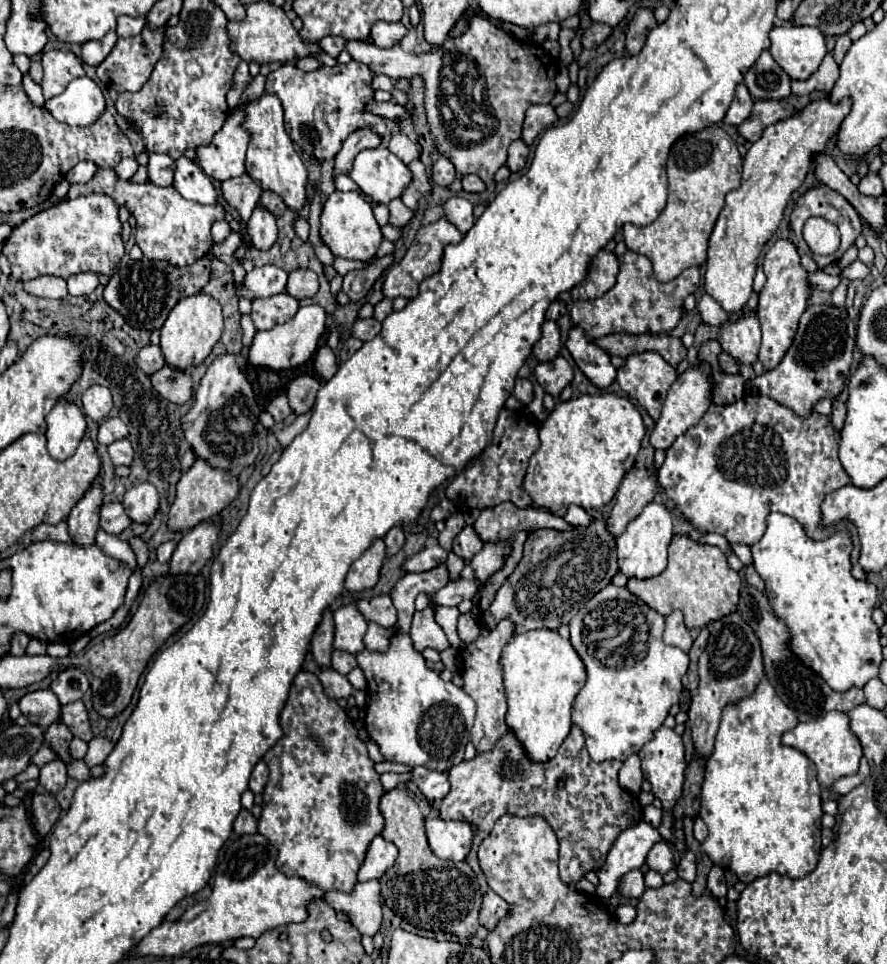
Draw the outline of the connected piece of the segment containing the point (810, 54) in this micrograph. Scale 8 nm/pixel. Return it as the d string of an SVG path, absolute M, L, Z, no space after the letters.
M779 25L771 33L771 55L791 79L807 79L821 65L827 49L817 27Z

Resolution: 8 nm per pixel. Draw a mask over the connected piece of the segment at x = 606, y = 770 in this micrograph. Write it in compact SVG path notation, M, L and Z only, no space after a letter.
M573 725L569 739L561 745L557 757L551 761L531 761L515 733L507 731L495 743L493 751L477 753L471 761L461 761L449 769L451 791L441 801L439 813L443 820L465 819L473 827L473 847L465 861L471 865L483 893L483 905L479 911L479 923L483 927L491 931L499 919L507 915L507 903L489 889L477 861L479 843L491 833L495 821L507 813L521 817L545 817L559 839L559 875L565 883L577 883L585 871L597 871L603 867L605 855L621 831L643 819L643 807L639 799L621 789L617 783L619 767L621 761L615 759L603 763L591 761L585 749L583 731Z

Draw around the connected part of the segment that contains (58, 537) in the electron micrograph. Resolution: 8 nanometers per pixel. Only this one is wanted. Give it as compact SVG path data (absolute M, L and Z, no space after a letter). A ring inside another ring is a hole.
M61 521L57 525L39 525L33 529L33 541L59 541L59 543L71 543L71 535L67 529L67 523Z

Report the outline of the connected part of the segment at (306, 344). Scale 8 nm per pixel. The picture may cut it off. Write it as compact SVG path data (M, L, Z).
M307 305L297 311L287 323L273 327L271 331L257 331L251 345L249 345L249 363L257 367L267 367L273 371L293 369L303 365L317 349L319 337L325 331L325 311L319 305Z

